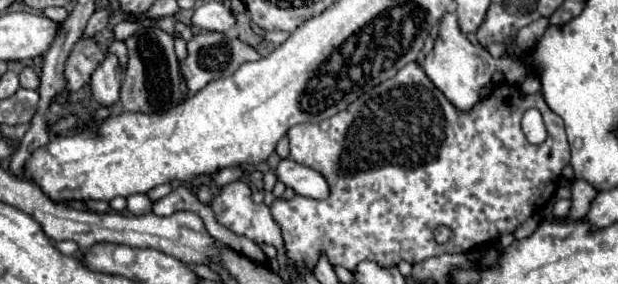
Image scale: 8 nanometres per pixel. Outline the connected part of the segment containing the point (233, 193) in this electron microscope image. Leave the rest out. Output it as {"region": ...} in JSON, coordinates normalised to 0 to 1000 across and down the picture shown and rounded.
{"region":[[[380,634],[374,648],[364,648],[358,662],[354,683],[348,683],[338,711],[341,739],[348,746],[348,768],[358,796],[371,803],[377,824],[383,831],[396,831],[403,845],[409,845],[413,859],[439,859],[445,866],[448,880],[458,873],[458,838],[455,838],[455,810],[451,796],[445,789],[439,746],[435,746],[435,725],[432,718],[413,718],[406,704],[406,662],[400,655],[396,634]]]}

